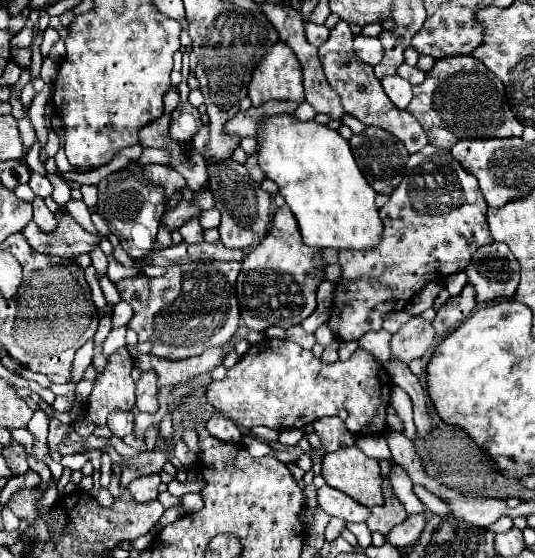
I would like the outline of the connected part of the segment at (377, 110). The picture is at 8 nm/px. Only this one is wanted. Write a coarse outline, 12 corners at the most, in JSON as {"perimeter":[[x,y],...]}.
{"perimeter":[[346,21],[318,49],[344,111],[418,153],[430,143],[352,49]]}

